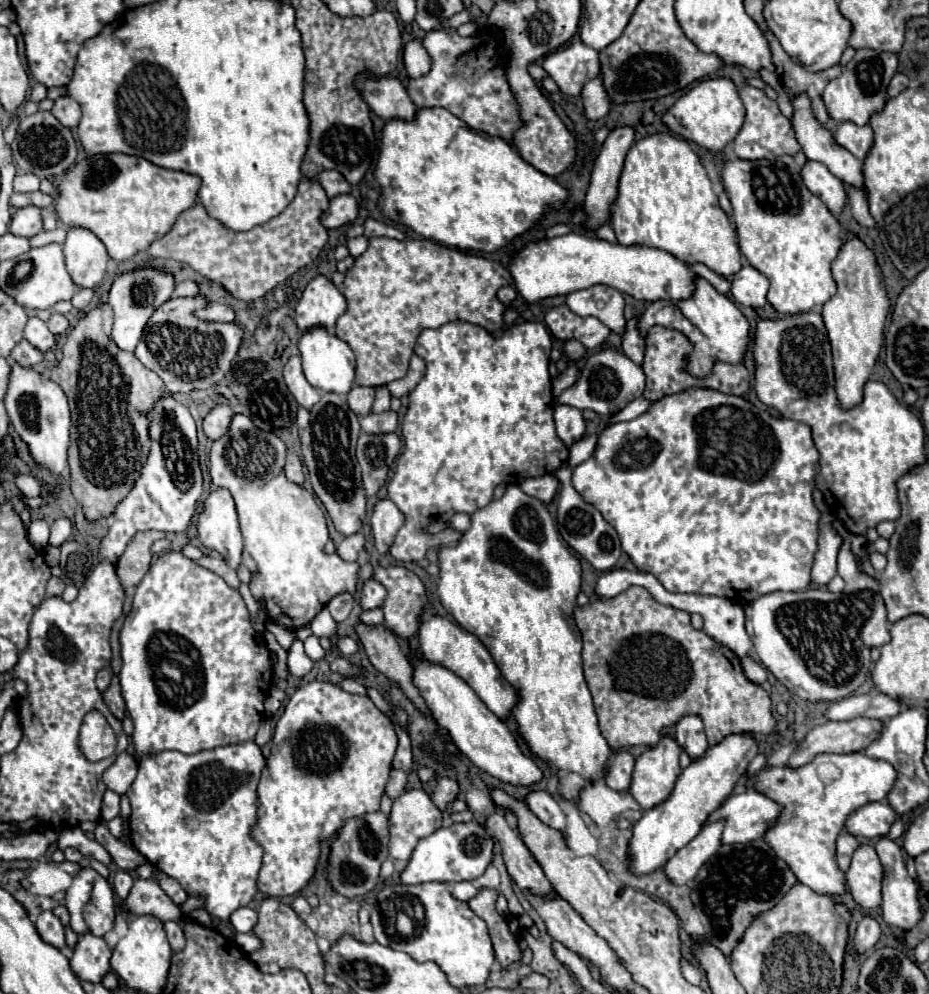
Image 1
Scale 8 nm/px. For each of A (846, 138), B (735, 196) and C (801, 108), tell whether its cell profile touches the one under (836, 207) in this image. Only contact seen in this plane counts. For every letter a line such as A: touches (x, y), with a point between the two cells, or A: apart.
A: apart
B: touches (816, 196)
C: touches (828, 169)

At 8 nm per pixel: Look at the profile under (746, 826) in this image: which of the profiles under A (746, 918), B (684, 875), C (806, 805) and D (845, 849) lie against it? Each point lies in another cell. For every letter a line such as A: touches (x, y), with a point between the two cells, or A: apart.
A: touches (742, 843)
B: touches (723, 827)
C: touches (773, 800)
D: apart

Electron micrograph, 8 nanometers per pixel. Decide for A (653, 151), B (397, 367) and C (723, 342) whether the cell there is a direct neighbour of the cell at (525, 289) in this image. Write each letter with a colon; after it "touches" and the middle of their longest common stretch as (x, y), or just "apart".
A: touches (655, 248)
B: touches (511, 275)
C: touches (678, 300)

